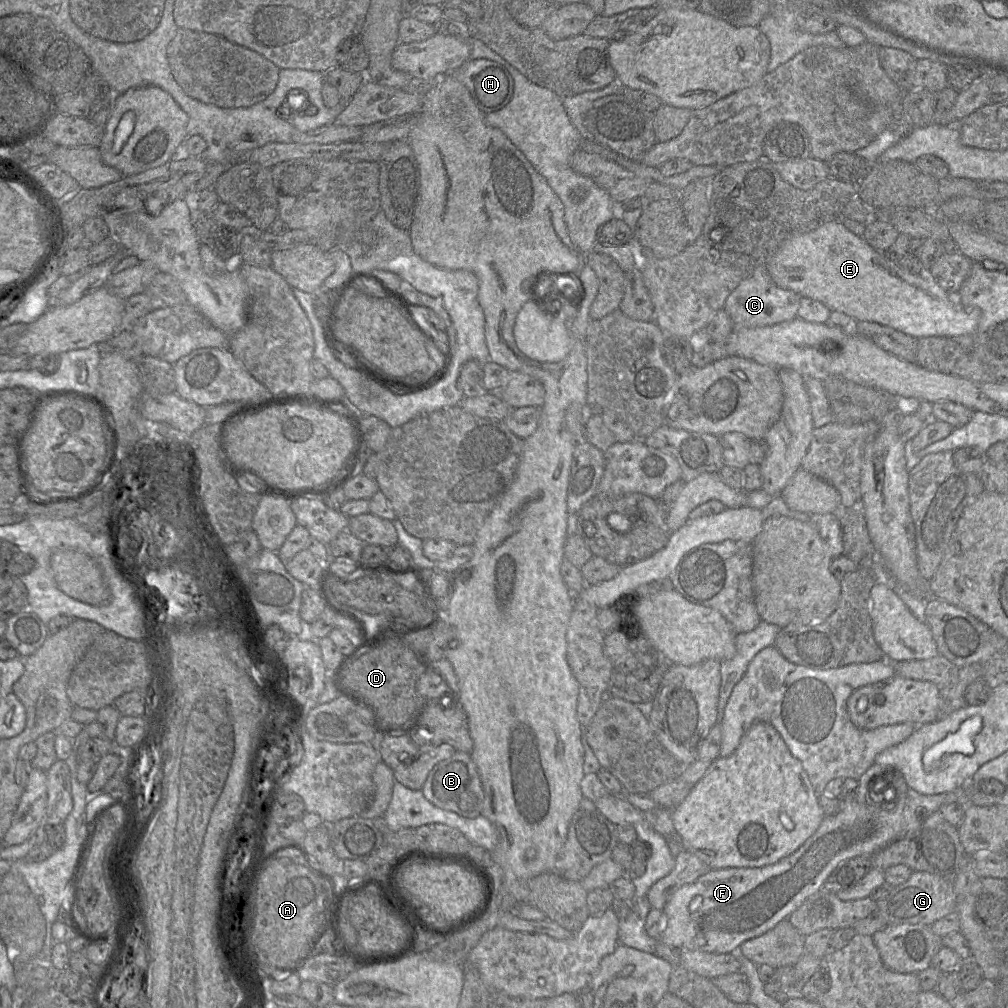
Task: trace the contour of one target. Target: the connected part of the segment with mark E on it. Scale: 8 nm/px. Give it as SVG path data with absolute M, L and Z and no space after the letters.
M830 221L813 231L806 233L794 233L790 235L777 250L775 250L765 260L764 264L770 276L779 287L793 291L800 295L801 298L811 298L820 301L825 304L831 312L843 312L856 321L876 322L894 328L915 338L927 336L947 336L953 338L962 335L975 334L978 326L978 311L966 309L957 300L955 300L955 295L947 293L934 280L932 280L928 274L925 273L917 275L904 270L896 262L890 260L884 252L875 250L862 237L857 236L848 230L840 221Z

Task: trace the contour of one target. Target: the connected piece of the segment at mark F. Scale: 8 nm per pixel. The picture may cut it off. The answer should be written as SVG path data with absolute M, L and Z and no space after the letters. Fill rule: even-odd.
M885 785L882 792L877 793L875 789L872 790L873 797L876 798L878 801L882 802L892 802L897 800L897 804L894 806L893 804L885 804L882 807L875 807L867 805L857 798L853 798L850 800L845 800L841 802L840 810L832 816L825 816L821 825L817 829L817 831L809 837L804 844L802 844L797 850L795 850L792 854L781 858L779 861L768 864L762 867L739 867L739 868L724 868L724 869L712 869L706 874L699 877L693 883L688 885L684 885L679 890L677 890L665 904L664 908L662 909L667 917L667 924L664 932L661 935L661 938L658 939L665 943L666 945L673 947L677 950L687 949L687 950L700 950L710 953L717 953L717 954L728 954L728 953L737 953L741 944L749 939L759 937L762 934L768 932L773 927L775 927L779 922L783 920L787 920L788 917L798 908L800 905L811 895L816 893L820 890L826 879L830 876L833 870L844 860L849 858L853 858L859 855L873 855L875 852L879 851L880 849L884 848L891 842L903 838L907 833L912 831L918 831L925 818L934 813L938 812L940 808L944 805L963 801L964 800L964 787L957 788L951 792L935 794L935 795L923 795L920 794L910 788L907 788L907 791L899 794L898 789L892 790L889 786Z

